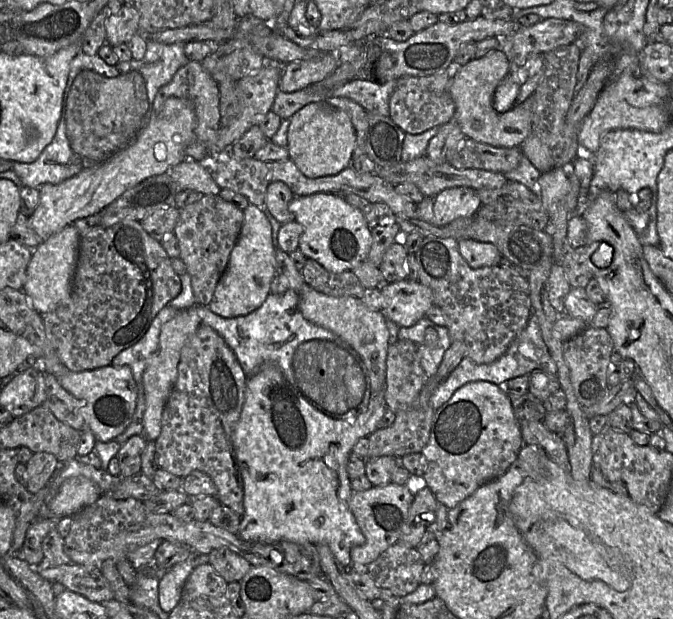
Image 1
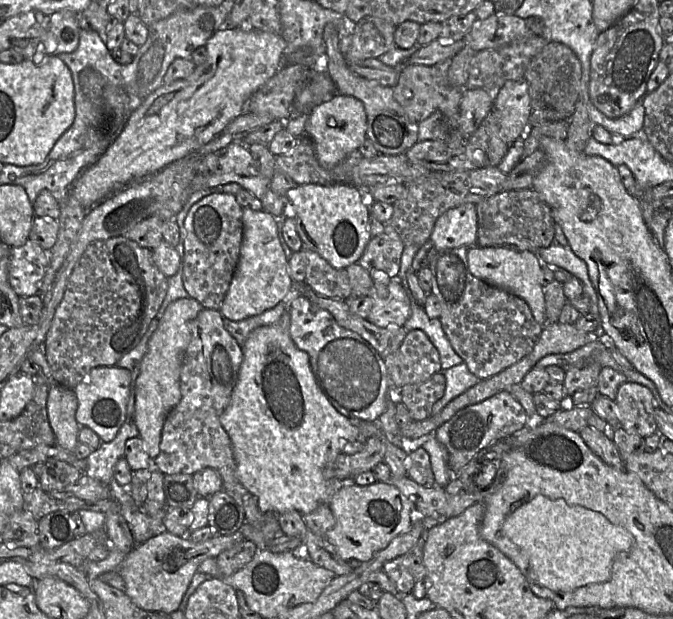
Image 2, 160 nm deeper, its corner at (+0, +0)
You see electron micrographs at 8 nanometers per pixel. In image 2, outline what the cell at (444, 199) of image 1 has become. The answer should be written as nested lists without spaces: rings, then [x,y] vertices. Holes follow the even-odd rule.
[[[462,204],[438,217],[430,241],[436,250],[477,245],[478,223],[476,205]]]

